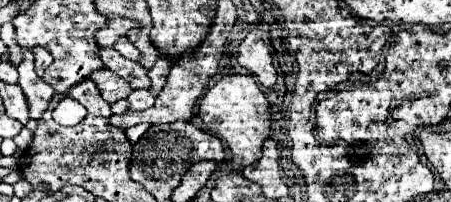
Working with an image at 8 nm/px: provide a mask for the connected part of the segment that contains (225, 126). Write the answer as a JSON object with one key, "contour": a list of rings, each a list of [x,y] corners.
{"contour":[[[225,75],[219,83],[215,83],[199,103],[199,117],[207,129],[229,147],[233,155],[233,169],[243,169],[259,161],[261,145],[271,137],[269,103],[251,75]]]}

